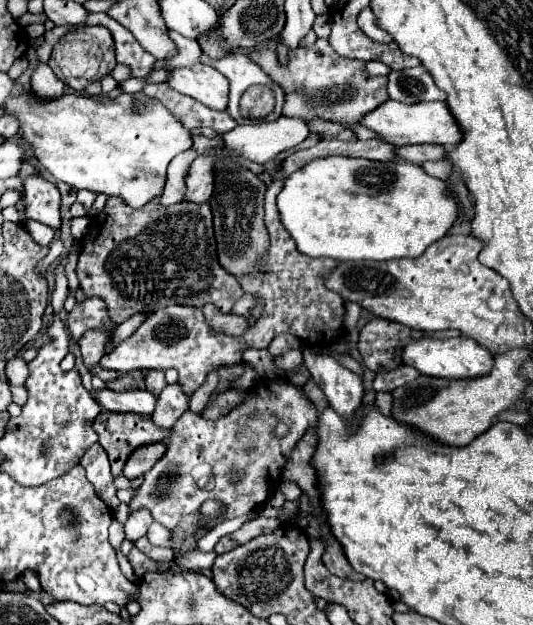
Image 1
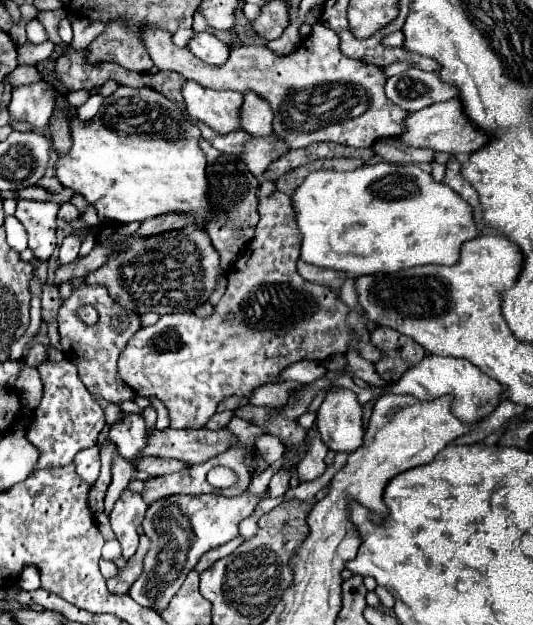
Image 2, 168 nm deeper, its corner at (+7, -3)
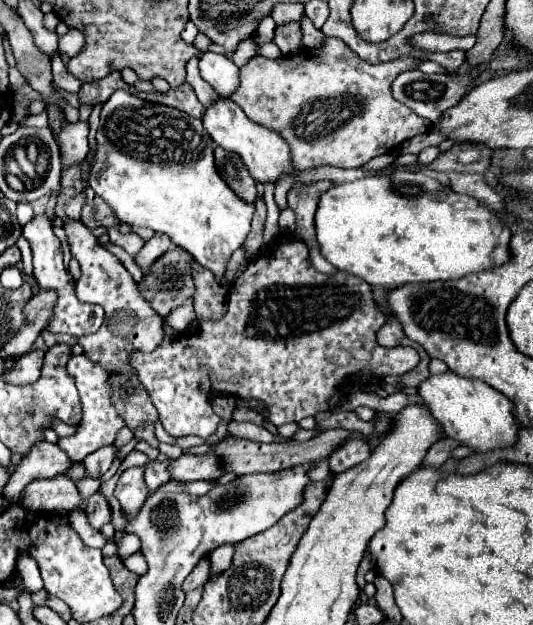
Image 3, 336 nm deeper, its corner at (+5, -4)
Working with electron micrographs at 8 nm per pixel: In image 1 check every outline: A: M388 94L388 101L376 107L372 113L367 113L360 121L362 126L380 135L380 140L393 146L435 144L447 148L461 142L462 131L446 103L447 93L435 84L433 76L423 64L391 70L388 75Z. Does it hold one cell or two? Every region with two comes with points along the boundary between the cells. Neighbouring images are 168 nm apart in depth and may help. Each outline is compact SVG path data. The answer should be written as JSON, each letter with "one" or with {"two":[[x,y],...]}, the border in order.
{"A":{"two":[[390,98],[409,104],[433,100],[445,101]]}}

